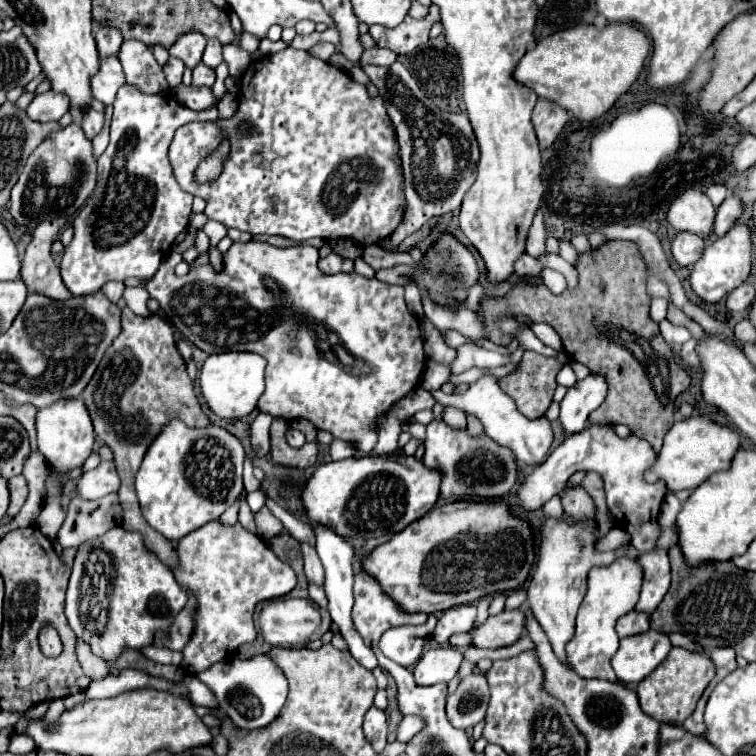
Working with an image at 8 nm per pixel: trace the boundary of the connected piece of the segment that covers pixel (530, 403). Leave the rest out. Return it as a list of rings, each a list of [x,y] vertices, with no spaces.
[[[527,350],[523,354],[517,370],[513,370],[509,376],[499,378],[499,386],[501,386],[503,392],[507,392],[515,400],[515,404],[517,404],[517,408],[519,408],[519,412],[523,416],[541,418],[547,412],[547,408],[551,406],[551,402],[553,402],[553,392],[557,388],[555,376],[557,376],[557,372],[561,368],[563,368],[563,364],[557,362],[555,358],[547,358],[547,356],[541,356],[537,352]]]

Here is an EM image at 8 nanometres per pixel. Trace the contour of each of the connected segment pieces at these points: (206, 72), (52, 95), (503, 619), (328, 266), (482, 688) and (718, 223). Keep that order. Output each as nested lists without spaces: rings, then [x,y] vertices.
[[[197,64],[197,68],[193,68],[193,86],[201,88],[201,86],[213,86],[215,82],[215,70],[209,70],[205,64]]]
[[[45,92],[45,94],[37,94],[31,104],[27,106],[27,116],[35,122],[51,122],[51,120],[59,120],[65,112],[69,110],[69,100],[65,94],[57,94],[57,92]]]
[[[511,610],[497,616],[489,616],[487,622],[473,632],[473,646],[477,648],[501,648],[511,646],[525,634],[525,612]]]
[[[335,252],[319,260],[319,268],[325,274],[339,274],[339,272],[353,272],[353,260],[337,256]]]
[[[467,676],[459,682],[455,694],[447,696],[447,718],[455,728],[467,730],[485,718],[489,688],[485,676]]]
[[[729,196],[719,208],[717,208],[717,216],[715,216],[715,226],[713,226],[713,234],[715,236],[725,236],[731,226],[737,222],[737,218],[741,216],[743,206],[741,200],[737,196]]]

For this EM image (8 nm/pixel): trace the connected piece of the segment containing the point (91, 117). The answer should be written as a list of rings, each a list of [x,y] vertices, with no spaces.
[[[87,110],[85,116],[83,116],[83,130],[85,130],[85,136],[89,140],[93,140],[105,126],[105,114],[101,112],[95,112],[95,110]]]

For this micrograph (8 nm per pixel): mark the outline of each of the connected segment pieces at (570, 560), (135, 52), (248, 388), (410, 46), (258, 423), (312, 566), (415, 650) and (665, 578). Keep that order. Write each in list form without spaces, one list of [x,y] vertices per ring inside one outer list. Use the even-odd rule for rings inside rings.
[[[545,518],[545,528],[539,542],[537,566],[527,586],[527,606],[533,612],[535,620],[541,624],[543,632],[547,634],[553,652],[561,662],[565,662],[567,668],[569,668],[569,662],[565,656],[565,646],[573,638],[577,608],[587,592],[587,572],[593,566],[611,564],[617,558],[613,556],[613,552],[603,552],[603,554],[593,552],[595,534],[591,528],[593,524],[571,526],[565,518],[561,518],[559,522]]]
[[[127,40],[121,46],[119,62],[123,64],[127,82],[145,94],[165,94],[169,84],[161,66],[155,62],[151,48],[139,40]]]
[[[253,352],[213,354],[205,360],[199,374],[201,394],[217,416],[229,418],[229,420],[243,418],[253,412],[259,396],[263,394],[263,388],[265,388],[263,374],[265,374],[265,358],[259,354],[253,354]]]
[[[435,4],[429,6],[429,16],[425,20],[405,18],[397,28],[369,26],[369,34],[381,48],[389,48],[395,54],[409,54],[417,46],[429,40],[429,28],[439,20],[439,10]]]
[[[259,412],[259,416],[251,424],[251,442],[259,456],[269,454],[269,422],[273,420],[271,414]]]
[[[299,542],[301,546],[301,552],[303,552],[303,568],[305,568],[305,576],[307,576],[307,582],[309,584],[317,584],[317,586],[323,586],[325,582],[325,570],[323,570],[323,564],[315,552],[315,548],[309,544],[309,542]]]
[[[429,614],[427,622],[421,626],[389,628],[389,632],[385,632],[381,636],[379,648],[393,662],[397,662],[401,666],[413,666],[421,658],[425,646],[429,644],[429,640],[431,640],[429,636],[431,636],[435,624],[437,624],[437,616]]]
[[[655,548],[651,552],[641,554],[639,564],[643,566],[643,586],[641,586],[637,610],[651,614],[665,596],[665,592],[669,590],[671,570],[669,570],[667,550]]]

